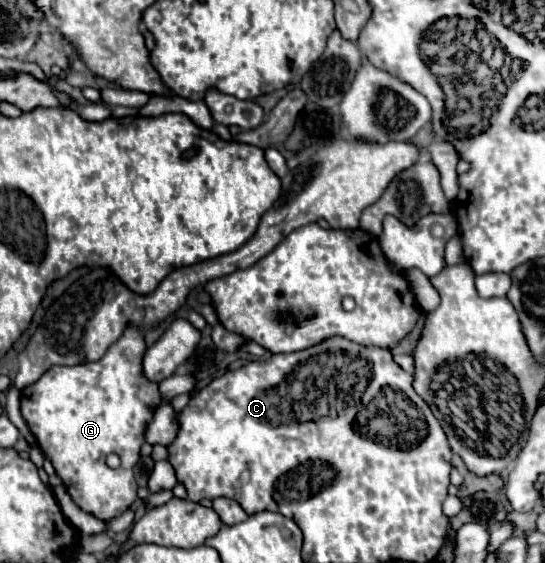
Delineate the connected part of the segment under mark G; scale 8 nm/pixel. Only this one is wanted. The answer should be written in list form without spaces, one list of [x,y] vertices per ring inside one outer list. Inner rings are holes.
[[[128,324],[120,340],[100,360],[76,366],[52,366],[20,392],[22,416],[36,436],[40,450],[56,468],[72,500],[100,520],[120,516],[138,496],[132,468],[140,460],[146,426],[152,422],[154,410],[162,404],[158,384],[146,378],[142,370],[144,352],[142,330]],[[112,452],[120,456],[118,468],[106,464],[106,456]]]

